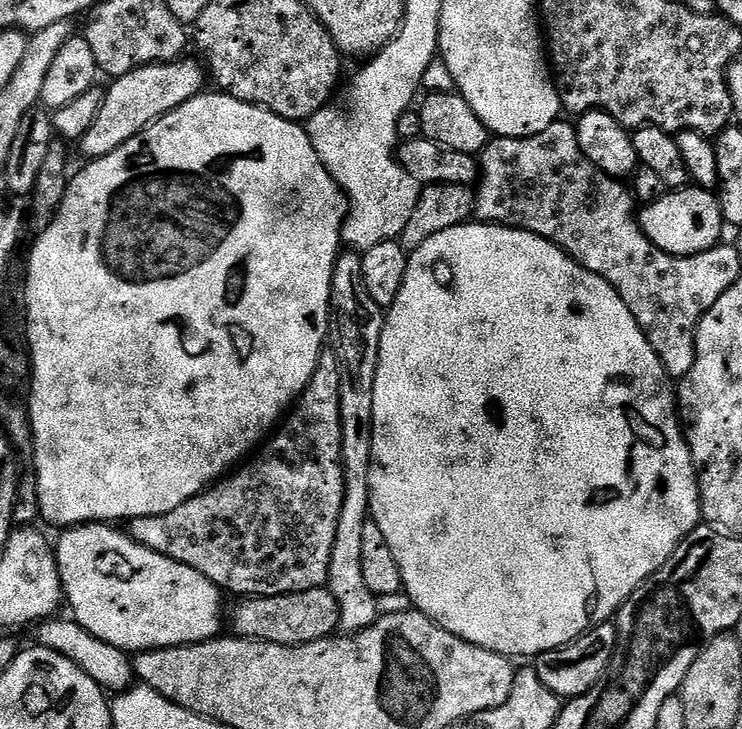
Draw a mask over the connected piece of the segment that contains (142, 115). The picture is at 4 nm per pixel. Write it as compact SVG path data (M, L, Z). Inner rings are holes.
M188 59L171 60L169 64L147 64L141 68L135 68L130 74L115 77L109 83L112 85L107 85L104 101L98 110L98 118L94 118L94 124L90 126L90 130L86 130L86 134L78 141L78 148L84 155L83 159L85 161L97 160L118 150L118 146L130 142L130 138L134 138L142 130L149 128L154 121L162 119L167 112L172 112L178 106L190 102L190 98L201 95L206 88L204 85L204 76L206 80L205 65L199 59L196 59L197 61Z

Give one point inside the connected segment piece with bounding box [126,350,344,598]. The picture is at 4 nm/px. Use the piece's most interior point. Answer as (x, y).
(269, 529)

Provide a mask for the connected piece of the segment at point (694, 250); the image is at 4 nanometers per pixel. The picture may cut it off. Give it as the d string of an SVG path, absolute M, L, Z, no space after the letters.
M689 186L669 190L658 202L645 204L639 209L640 229L662 250L671 256L693 256L709 252L721 243L720 236L726 229L724 209L721 201L712 197L713 193L706 188Z

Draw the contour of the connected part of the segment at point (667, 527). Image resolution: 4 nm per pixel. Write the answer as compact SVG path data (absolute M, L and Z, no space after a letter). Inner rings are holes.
M465 222L450 230L442 230L442 234L434 234L434 238L426 238L408 257L406 278L402 278L402 290L398 290L398 298L386 310L384 329L380 339L378 366L374 378L374 446L372 447L372 465L370 466L370 498L368 499L370 518L382 530L390 551L394 554L394 562L398 562L398 570L402 570L402 591L412 600L415 611L430 617L442 630L470 642L474 646L482 646L491 652L497 652L509 658L529 656L535 658L544 652L566 646L577 640L584 632L588 632L596 624L609 623L627 602L647 582L651 576L663 566L674 554L680 541L686 539L701 523L700 487L696 481L696 466L692 462L692 451L684 438L684 430L678 415L678 396L674 391L673 381L662 366L660 356L650 346L646 334L638 326L634 314L622 302L622 298L598 274L586 270L573 256L568 256L557 244L552 244L533 232L523 232L520 228L503 228L500 224L483 222Z

